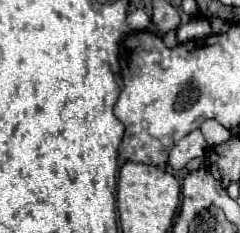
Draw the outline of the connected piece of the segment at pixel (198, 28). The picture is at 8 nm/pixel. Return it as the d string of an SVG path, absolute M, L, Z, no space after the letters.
M191 20L187 26L179 26L177 28L177 42L187 42L187 40L195 40L195 38L207 38L211 36L213 30L211 30L211 24L207 20Z

